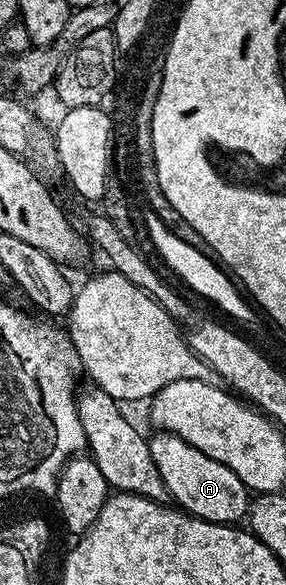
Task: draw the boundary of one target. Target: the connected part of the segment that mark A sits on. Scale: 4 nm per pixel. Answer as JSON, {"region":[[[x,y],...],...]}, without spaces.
{"region":[[[156,432],[153,435],[148,438],[150,456],[154,456],[158,476],[162,484],[166,484],[169,499],[179,509],[207,522],[225,524],[239,523],[239,518],[241,521],[247,515],[250,491],[238,476],[234,476],[234,472],[230,472],[230,468],[226,468],[226,464],[210,460],[206,452],[198,452],[194,444],[188,444],[176,434]]]}

